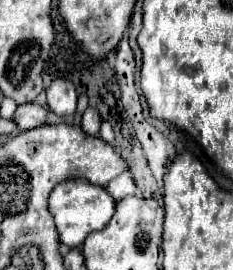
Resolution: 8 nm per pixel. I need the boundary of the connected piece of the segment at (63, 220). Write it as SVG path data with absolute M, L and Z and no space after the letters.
M72 179L72 181L60 183L54 189L52 197L50 197L50 213L54 215L60 243L70 247L70 249L80 247L88 233L100 231L100 229L104 229L108 225L108 221L114 215L114 207L116 207L114 199L100 185L92 185L92 183L84 181L84 179Z

